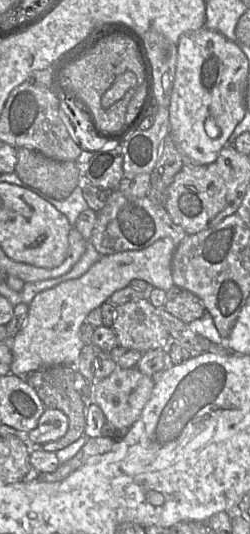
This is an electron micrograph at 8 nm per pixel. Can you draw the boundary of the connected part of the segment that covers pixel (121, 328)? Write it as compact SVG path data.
M149 299L133 300L116 306L112 327L117 337L117 346L142 353L167 349L172 342L157 315L157 308Z

